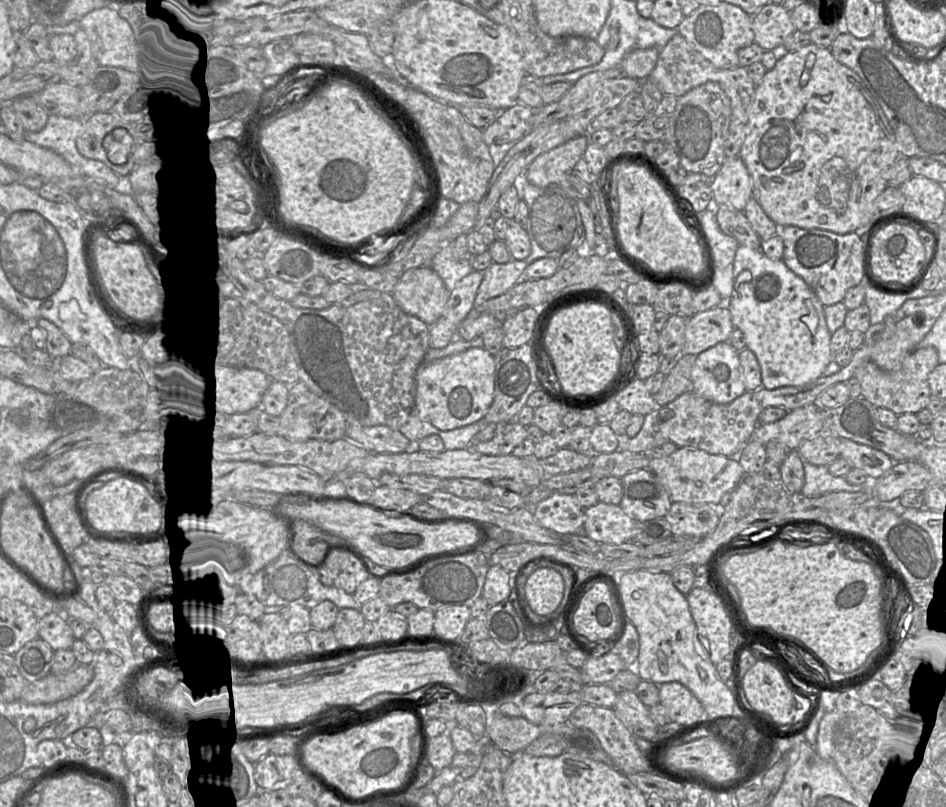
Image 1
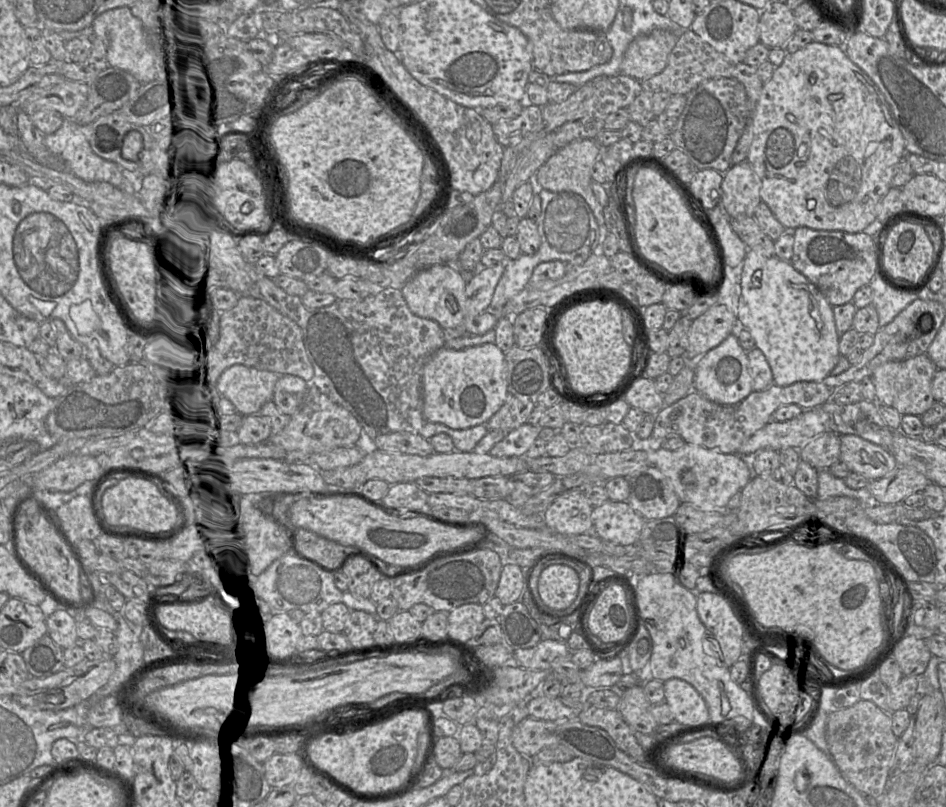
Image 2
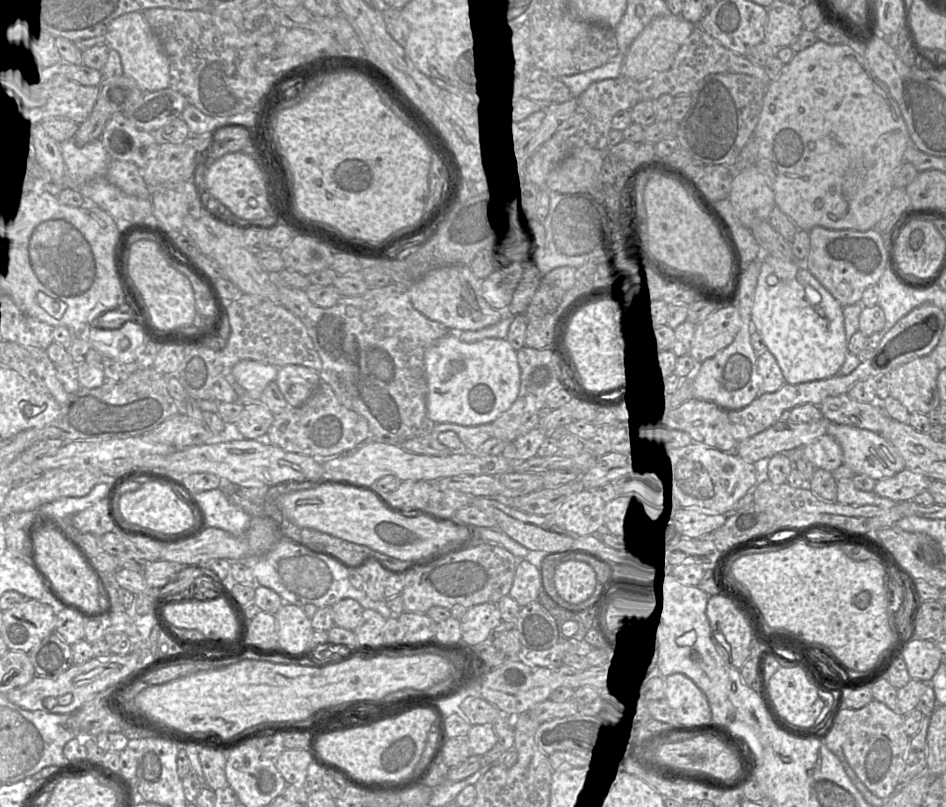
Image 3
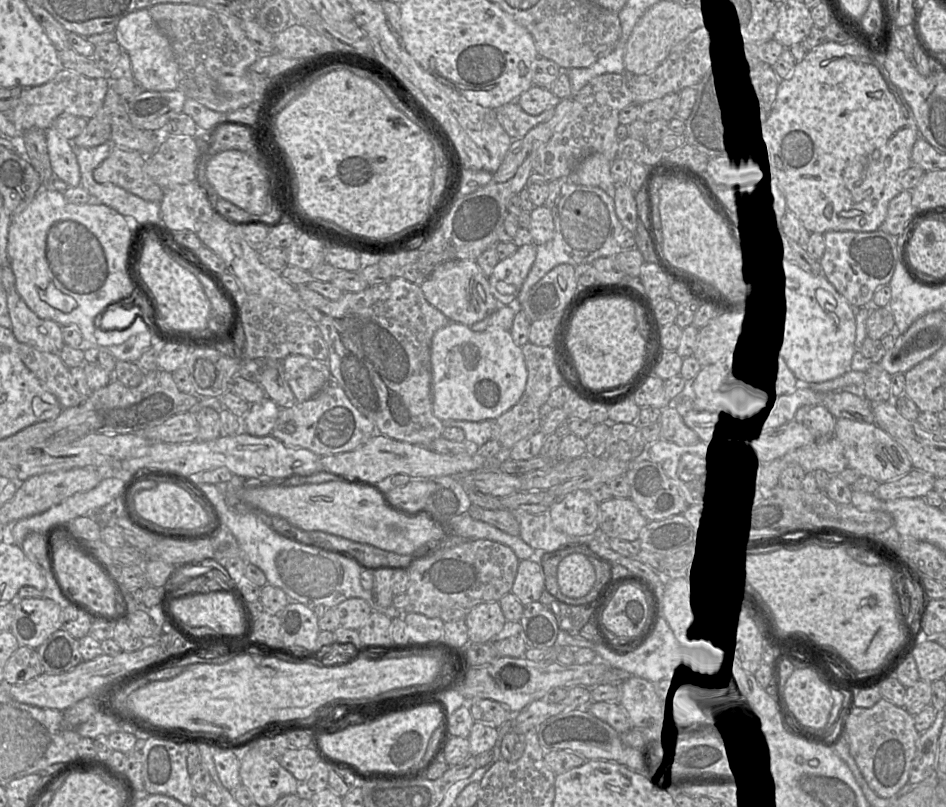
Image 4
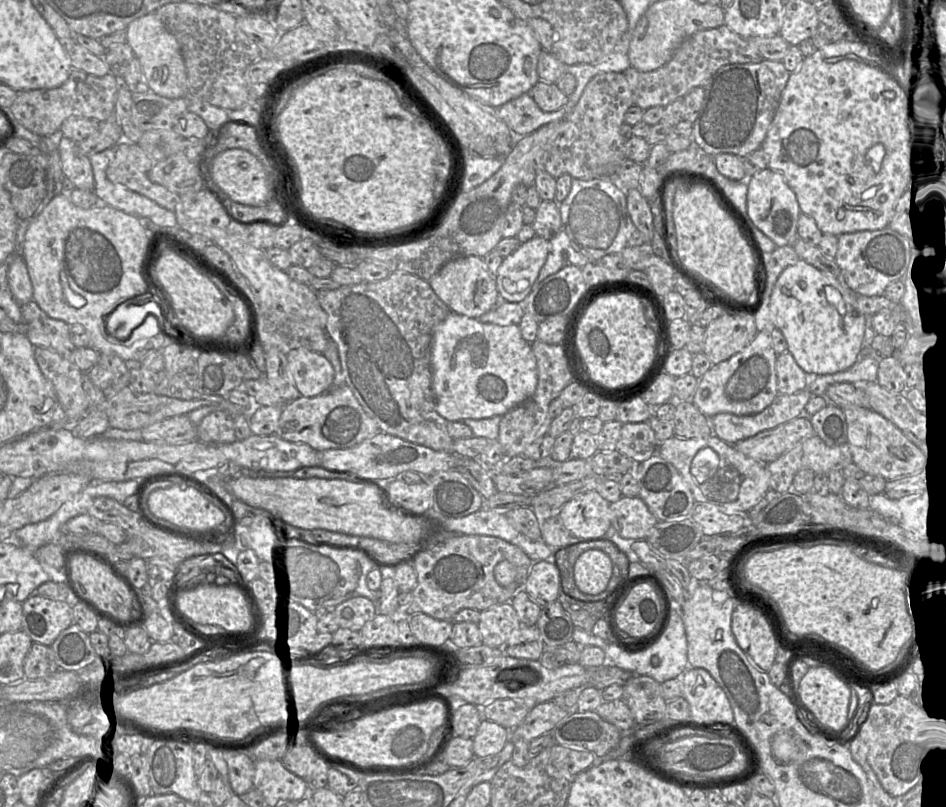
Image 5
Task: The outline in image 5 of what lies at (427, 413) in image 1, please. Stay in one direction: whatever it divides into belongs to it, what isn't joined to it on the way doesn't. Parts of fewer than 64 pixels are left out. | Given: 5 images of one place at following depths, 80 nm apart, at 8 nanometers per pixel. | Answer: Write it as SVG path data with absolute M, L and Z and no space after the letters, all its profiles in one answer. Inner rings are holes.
M450 313L434 329L432 382L437 413L448 422L503 416L536 390L537 363L518 325L499 326Z

